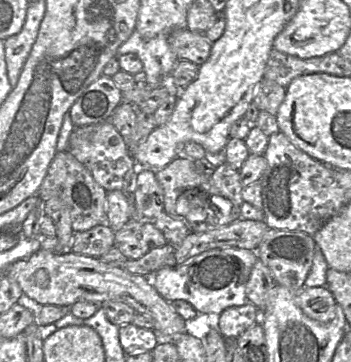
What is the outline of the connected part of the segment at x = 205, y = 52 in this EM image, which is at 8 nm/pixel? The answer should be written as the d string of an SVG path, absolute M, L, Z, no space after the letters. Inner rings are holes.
M188 28L174 30L168 43L178 60L187 60L198 66L208 60L212 48L212 43L203 33L192 32Z

